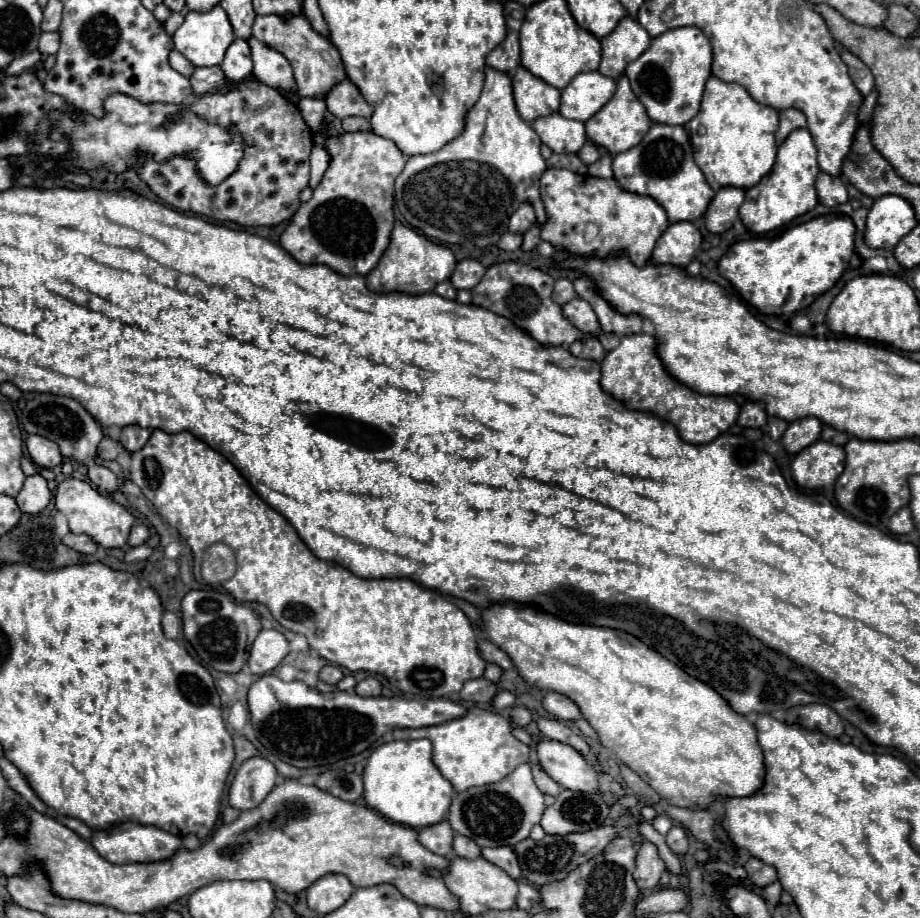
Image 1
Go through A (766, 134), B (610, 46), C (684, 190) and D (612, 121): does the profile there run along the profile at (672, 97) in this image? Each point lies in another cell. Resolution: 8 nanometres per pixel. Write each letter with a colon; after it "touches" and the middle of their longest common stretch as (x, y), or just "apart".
A: touches (700, 101)
B: touches (637, 57)
C: touches (668, 124)
D: touches (637, 97)

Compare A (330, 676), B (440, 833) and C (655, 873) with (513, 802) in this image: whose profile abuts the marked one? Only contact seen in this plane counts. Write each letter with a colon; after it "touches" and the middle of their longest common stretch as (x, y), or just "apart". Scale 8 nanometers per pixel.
A: apart
B: touches (451, 825)
C: apart

